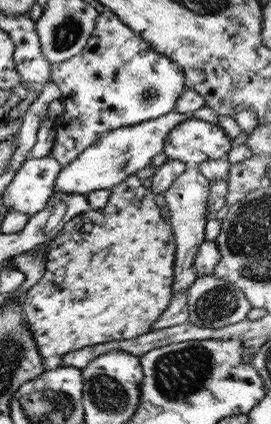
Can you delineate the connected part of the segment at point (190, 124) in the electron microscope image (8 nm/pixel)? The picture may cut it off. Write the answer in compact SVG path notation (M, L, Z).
M191 117L174 127L163 152L168 158L196 166L204 161L226 158L233 148L232 142L221 126Z

